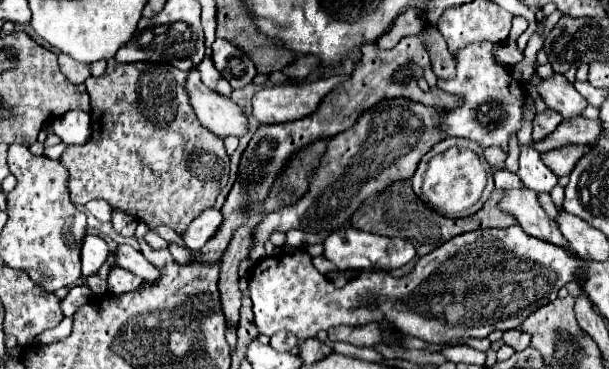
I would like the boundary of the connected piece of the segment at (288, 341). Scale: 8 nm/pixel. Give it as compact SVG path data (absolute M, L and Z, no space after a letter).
M284 330L284 332L278 332L270 338L270 346L278 352L292 352L298 346L298 338Z

